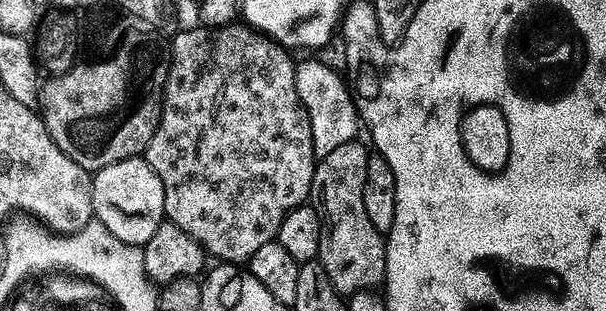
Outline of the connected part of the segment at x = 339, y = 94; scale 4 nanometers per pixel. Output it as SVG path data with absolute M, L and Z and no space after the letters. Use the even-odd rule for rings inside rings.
M309 58L306 62L296 63L295 88L299 92L299 100L311 120L311 136L313 152L318 159L327 156L327 152L341 147L342 144L354 141L358 137L359 115L354 95L349 95L350 87L346 79L341 78L325 62L317 58Z

